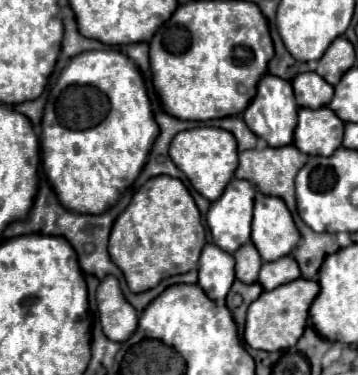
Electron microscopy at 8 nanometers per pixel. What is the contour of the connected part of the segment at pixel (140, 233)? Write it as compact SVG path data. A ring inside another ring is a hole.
M158 175L148 179L134 193L130 205L116 219L108 253L122 269L128 289L142 293L156 287L164 277L196 269L204 243L206 231L202 215L184 183L170 175Z

